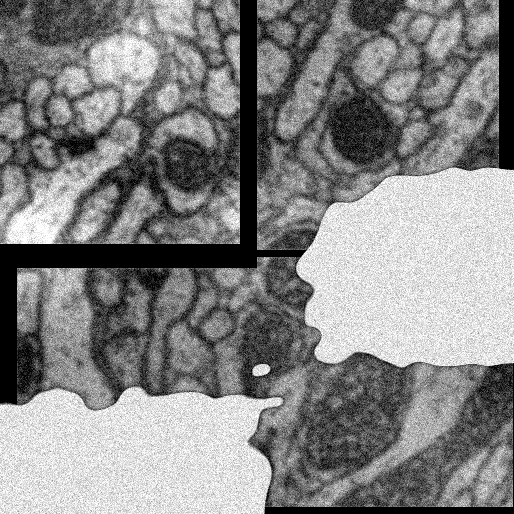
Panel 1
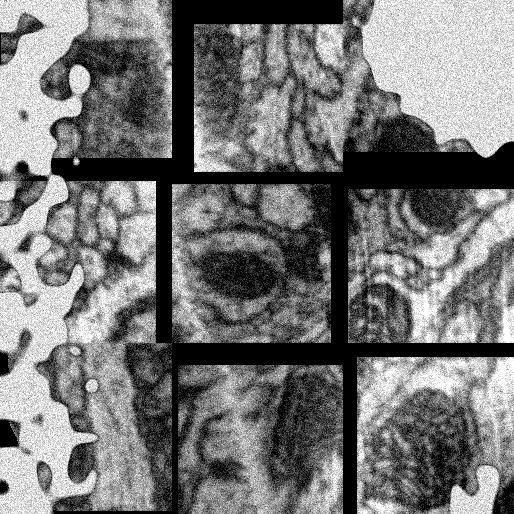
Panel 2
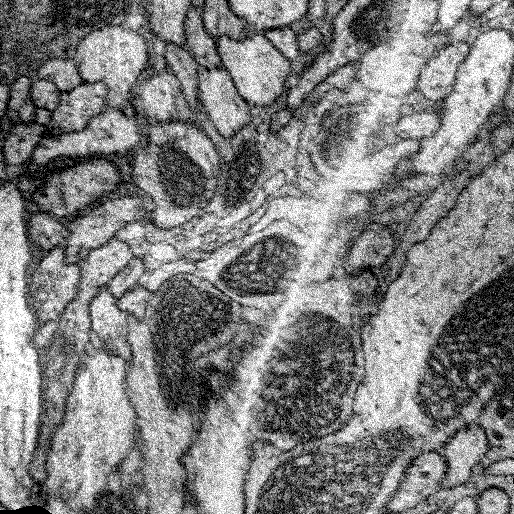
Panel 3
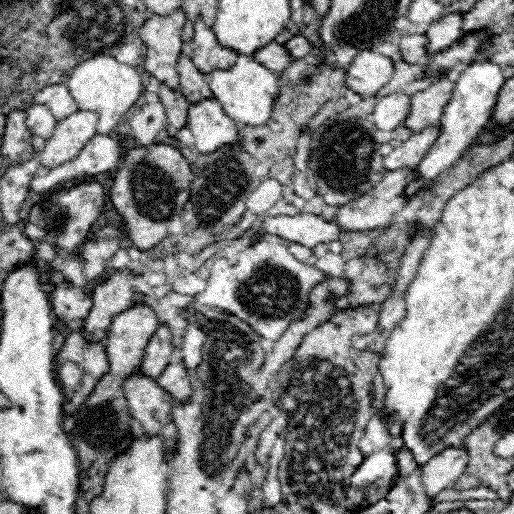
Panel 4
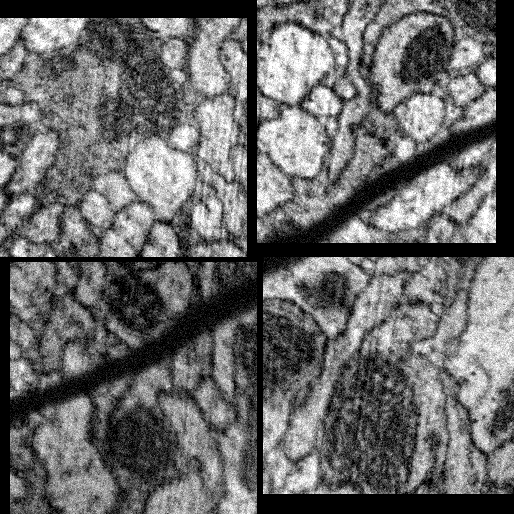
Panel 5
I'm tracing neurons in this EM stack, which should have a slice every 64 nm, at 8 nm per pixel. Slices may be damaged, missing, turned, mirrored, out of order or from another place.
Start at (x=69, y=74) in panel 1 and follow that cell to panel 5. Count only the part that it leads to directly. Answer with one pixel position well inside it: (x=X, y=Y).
(x=117, y=191)

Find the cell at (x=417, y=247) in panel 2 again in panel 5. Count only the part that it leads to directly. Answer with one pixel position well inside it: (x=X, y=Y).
(x=431, y=190)

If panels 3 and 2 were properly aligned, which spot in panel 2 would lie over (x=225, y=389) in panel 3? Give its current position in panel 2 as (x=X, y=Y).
(x=337, y=478)

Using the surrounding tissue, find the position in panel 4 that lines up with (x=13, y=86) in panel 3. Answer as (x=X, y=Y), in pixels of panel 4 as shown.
(x=7, y=114)

